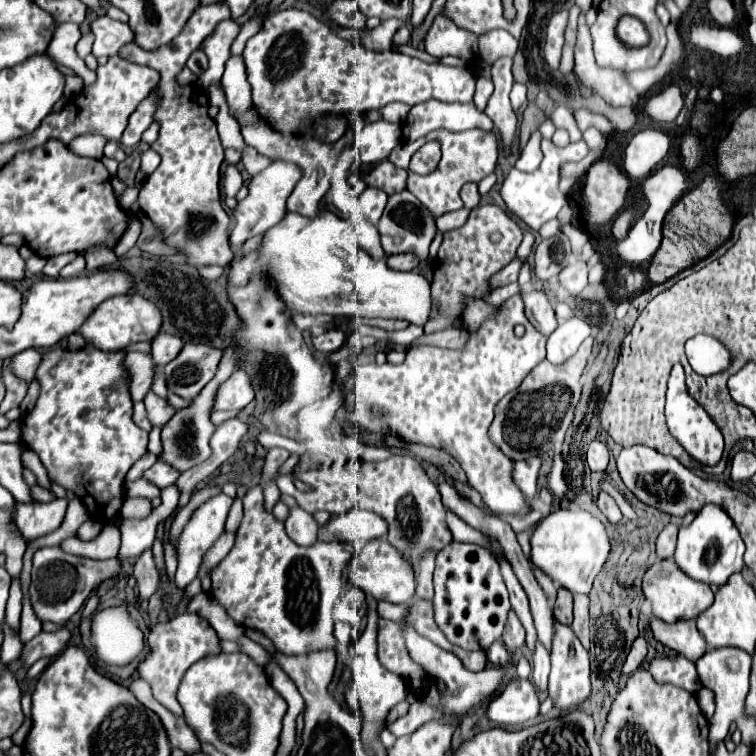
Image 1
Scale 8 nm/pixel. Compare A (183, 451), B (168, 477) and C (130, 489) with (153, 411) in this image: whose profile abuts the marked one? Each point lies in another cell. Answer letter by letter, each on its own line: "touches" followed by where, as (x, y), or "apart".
A: touches (169, 419)
B: apart
C: apart

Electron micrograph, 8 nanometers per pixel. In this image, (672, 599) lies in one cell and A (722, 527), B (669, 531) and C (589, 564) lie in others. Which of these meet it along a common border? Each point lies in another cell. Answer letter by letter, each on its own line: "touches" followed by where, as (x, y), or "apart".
A: touches (687, 575)
B: touches (664, 559)
C: apart

